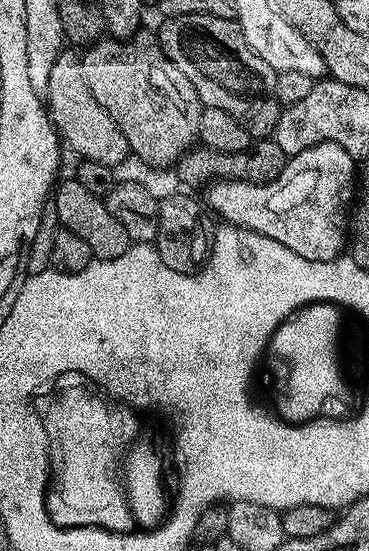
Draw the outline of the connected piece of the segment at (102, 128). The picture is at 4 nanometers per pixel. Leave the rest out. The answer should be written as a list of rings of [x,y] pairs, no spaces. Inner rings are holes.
[[[72,49],[62,50],[54,61],[46,92],[46,110],[67,150],[69,147],[70,150],[77,151],[81,160],[92,160],[115,168],[116,163],[129,158],[128,142],[110,113],[106,113],[106,109],[102,109],[102,105],[94,101],[90,85],[86,85],[86,77],[82,77],[80,55],[69,50]]]

